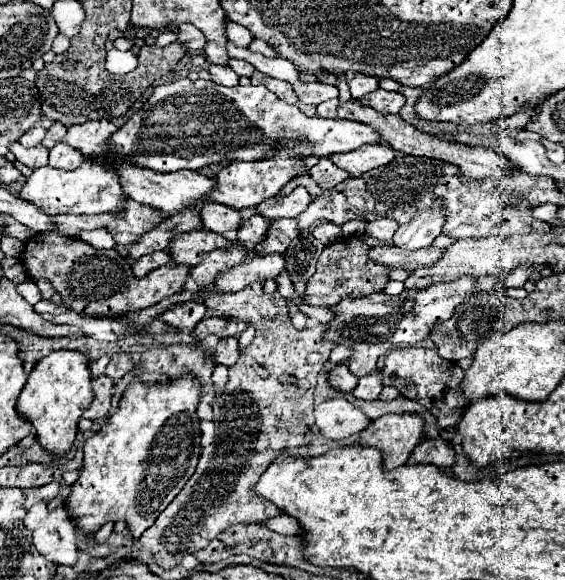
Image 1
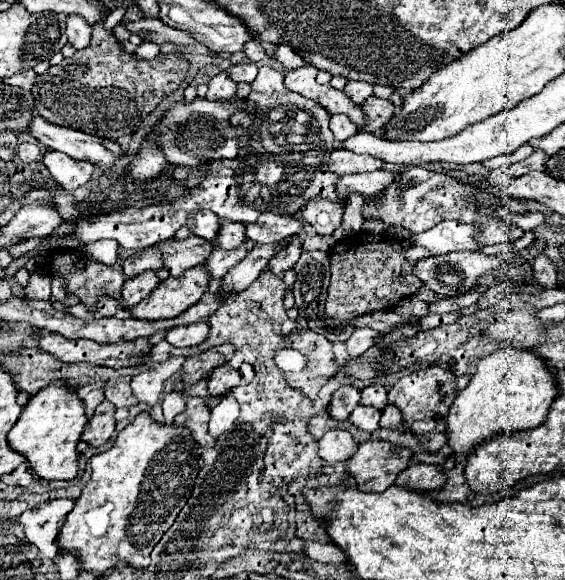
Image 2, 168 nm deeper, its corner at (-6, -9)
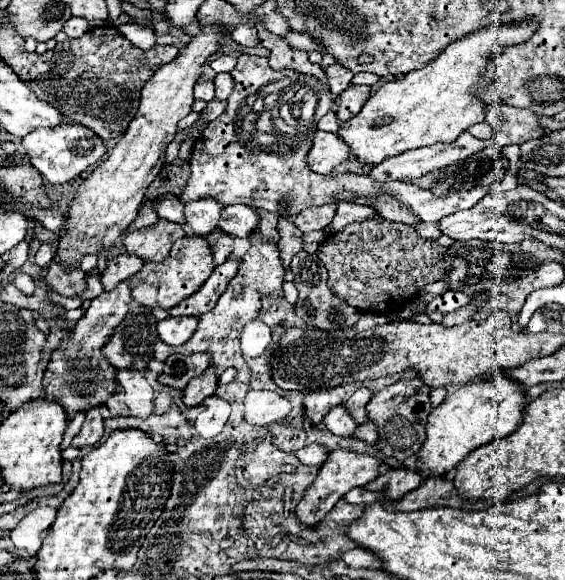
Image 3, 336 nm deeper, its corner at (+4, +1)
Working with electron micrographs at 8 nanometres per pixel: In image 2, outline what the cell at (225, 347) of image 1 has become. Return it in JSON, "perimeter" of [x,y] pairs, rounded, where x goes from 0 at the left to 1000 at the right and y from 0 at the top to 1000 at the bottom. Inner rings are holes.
{"perimeter":[[[393,628],[389,634],[382,634],[375,645],[372,645],[372,659],[368,659],[368,669],[372,669],[372,679],[375,683],[386,683],[386,679],[396,679],[411,669],[418,669],[425,662],[425,641],[414,638],[407,628]]]}

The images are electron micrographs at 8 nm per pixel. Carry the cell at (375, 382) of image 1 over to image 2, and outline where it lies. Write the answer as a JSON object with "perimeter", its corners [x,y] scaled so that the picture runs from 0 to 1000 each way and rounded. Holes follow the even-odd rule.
{"perimeter":[[[634,697],[623,714],[619,714],[619,728],[648,745],[662,745],[669,738],[669,728],[673,728],[673,707],[669,703],[651,703],[651,700],[641,700]]]}

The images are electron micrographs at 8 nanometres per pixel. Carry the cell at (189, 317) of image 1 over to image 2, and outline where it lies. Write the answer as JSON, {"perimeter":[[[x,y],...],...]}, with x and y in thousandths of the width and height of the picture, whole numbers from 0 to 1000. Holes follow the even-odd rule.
{"perimeter":[[[343,555],[333,562],[312,562],[294,572],[294,586],[304,597],[329,600],[329,597],[350,597],[368,583],[368,559],[365,555]]]}

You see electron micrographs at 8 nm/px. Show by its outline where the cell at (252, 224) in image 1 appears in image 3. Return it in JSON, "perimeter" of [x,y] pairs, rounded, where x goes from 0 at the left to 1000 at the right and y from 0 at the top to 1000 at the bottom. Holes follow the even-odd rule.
{"perimeter":[[[361,341],[358,348],[329,348],[329,390],[347,407],[365,407],[386,393],[393,352],[379,341]]]}

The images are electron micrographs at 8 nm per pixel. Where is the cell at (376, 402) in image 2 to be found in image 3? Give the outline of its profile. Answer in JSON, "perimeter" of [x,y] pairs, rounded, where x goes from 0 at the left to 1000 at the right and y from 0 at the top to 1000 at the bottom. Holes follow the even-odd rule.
{"perimeter":[[[637,669],[630,672],[616,693],[612,693],[612,707],[619,707],[619,717],[627,721],[630,731],[644,731],[651,728],[651,714],[648,714],[648,697],[655,693],[658,686],[658,676],[651,669]]]}

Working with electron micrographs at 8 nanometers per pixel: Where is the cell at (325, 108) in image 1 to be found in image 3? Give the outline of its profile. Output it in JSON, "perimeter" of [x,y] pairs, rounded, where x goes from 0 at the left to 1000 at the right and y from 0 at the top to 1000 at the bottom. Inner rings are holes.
{"perimeter":[[[581,193],[577,200],[566,203],[566,210],[563,210],[559,221],[563,221],[563,224],[573,224],[573,228],[595,228],[598,217],[602,217],[602,210],[598,210],[595,197],[591,197],[591,193]]]}

